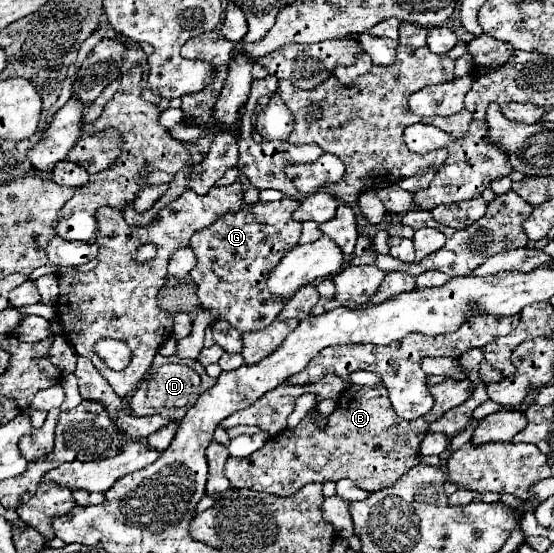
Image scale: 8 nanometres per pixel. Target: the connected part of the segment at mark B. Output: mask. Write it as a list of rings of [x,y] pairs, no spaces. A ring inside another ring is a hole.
[[[451,378],[428,386],[434,396],[434,408],[428,416],[418,420],[400,418],[390,400],[384,384],[380,386],[348,386],[336,402],[334,414],[328,418],[326,430],[314,426],[313,410],[292,430],[282,430],[270,438],[260,450],[246,458],[228,458],[226,478],[232,488],[250,488],[276,496],[290,496],[294,490],[308,482],[336,482],[350,478],[358,488],[378,492],[394,486],[412,466],[420,464],[420,444],[428,432],[428,424],[438,420],[450,408],[456,408],[470,396],[470,381]]]

